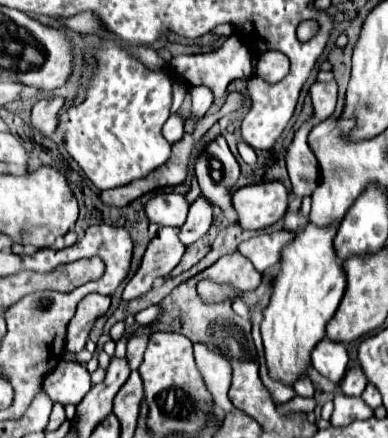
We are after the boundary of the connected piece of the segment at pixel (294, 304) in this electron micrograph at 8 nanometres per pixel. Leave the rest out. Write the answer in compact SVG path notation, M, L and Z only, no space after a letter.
M309 222L295 234L281 252L279 270L273 280L273 296L269 306L263 310L261 338L269 374L289 386L307 374L311 350L325 338L325 324L335 314L347 288L343 264L333 250L333 234L337 232L337 226L339 224L335 222L319 228Z

